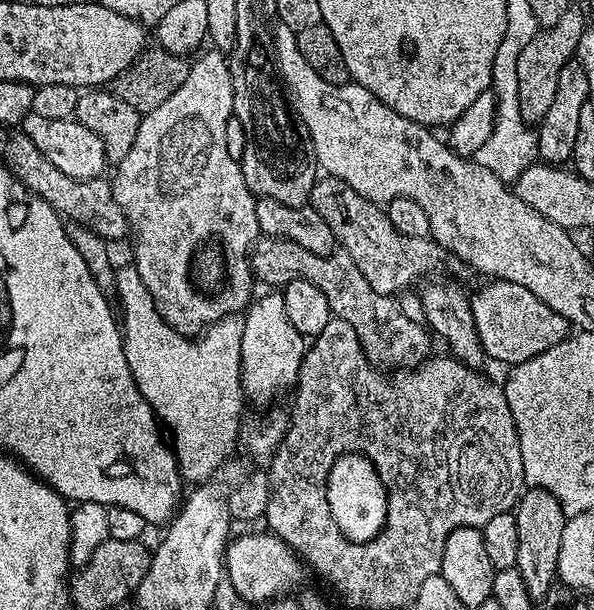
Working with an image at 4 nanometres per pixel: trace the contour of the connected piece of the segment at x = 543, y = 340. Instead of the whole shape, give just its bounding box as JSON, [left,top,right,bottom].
[470,280,568,364]

